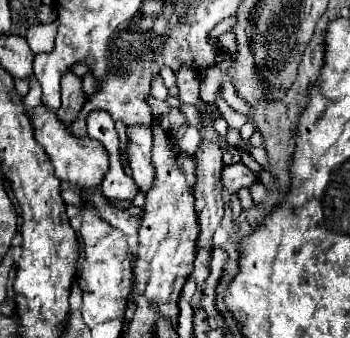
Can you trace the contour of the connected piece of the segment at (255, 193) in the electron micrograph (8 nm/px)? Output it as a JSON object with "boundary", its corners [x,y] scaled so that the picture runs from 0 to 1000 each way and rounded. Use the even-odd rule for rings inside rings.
{"boundary":[[[731,533],[714,553],[711,553],[714,577],[723,595],[731,604],[743,604],[751,598],[757,583],[766,577],[763,556],[740,536]]]}

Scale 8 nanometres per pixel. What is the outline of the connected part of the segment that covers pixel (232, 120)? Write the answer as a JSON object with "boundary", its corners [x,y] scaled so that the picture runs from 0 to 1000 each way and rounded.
{"boundary":[[[620,290],[614,308],[623,314],[631,340],[646,355],[654,379],[683,385],[706,361],[709,349],[700,340],[657,320],[634,290]]]}

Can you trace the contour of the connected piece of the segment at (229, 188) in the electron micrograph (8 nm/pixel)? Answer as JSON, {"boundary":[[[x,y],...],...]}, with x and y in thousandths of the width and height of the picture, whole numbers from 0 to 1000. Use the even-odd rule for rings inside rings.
{"boundary":[[[691,479],[640,491],[640,503],[634,503],[634,527],[629,527],[634,568],[674,574],[691,550],[714,550],[714,544],[726,538],[726,527],[714,527],[714,521],[720,521],[714,503],[709,503]]]}

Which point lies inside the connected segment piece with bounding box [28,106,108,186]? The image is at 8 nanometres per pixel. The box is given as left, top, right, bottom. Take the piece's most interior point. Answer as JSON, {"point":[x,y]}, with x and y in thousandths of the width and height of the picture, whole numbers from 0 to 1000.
{"point":[231,476]}

